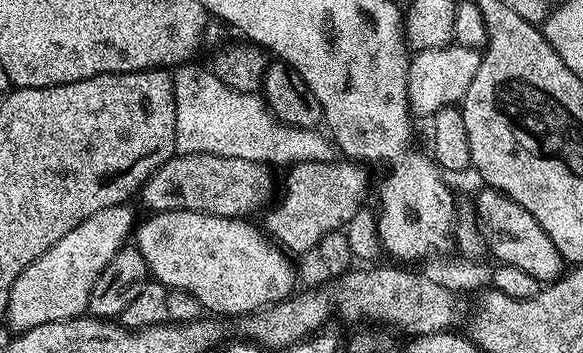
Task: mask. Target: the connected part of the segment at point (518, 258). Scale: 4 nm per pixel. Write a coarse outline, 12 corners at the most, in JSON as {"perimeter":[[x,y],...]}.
{"perimeter":[[491,189],[474,218],[490,255],[538,277],[566,264],[546,229],[518,201]]}

